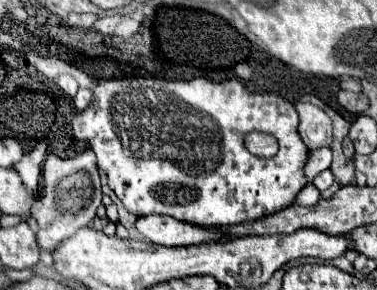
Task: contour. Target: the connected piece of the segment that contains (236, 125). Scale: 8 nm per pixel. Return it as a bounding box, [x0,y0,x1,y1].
[71,79,309,227]

